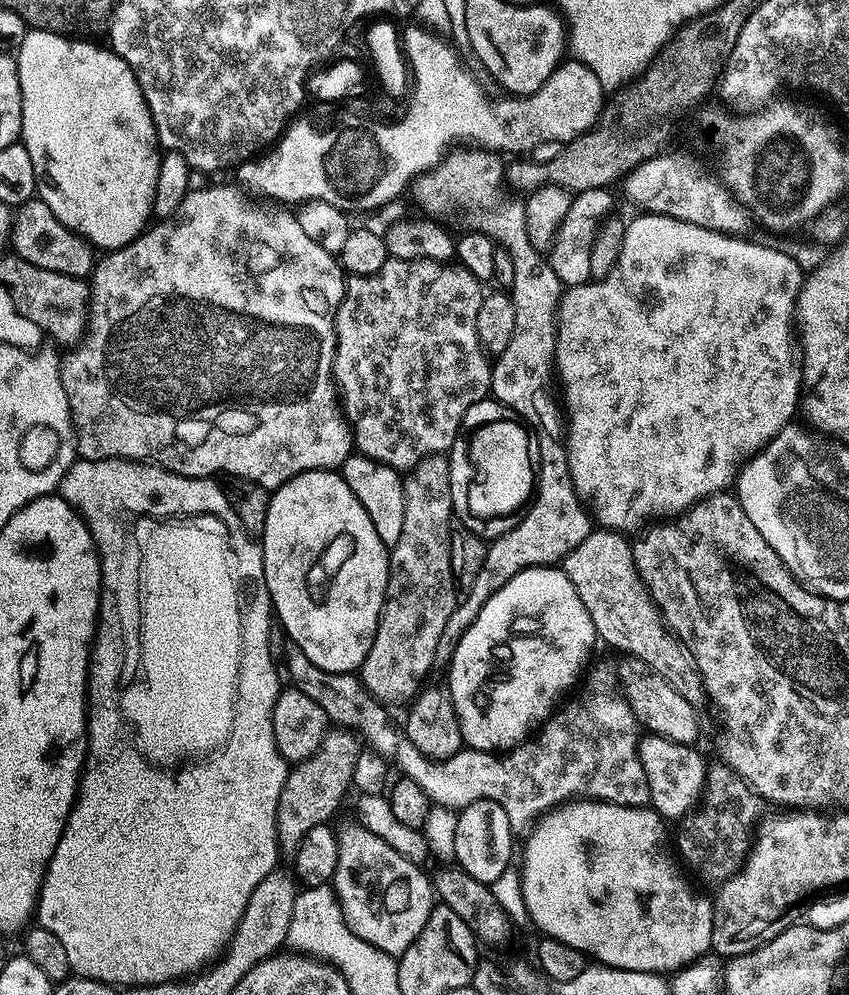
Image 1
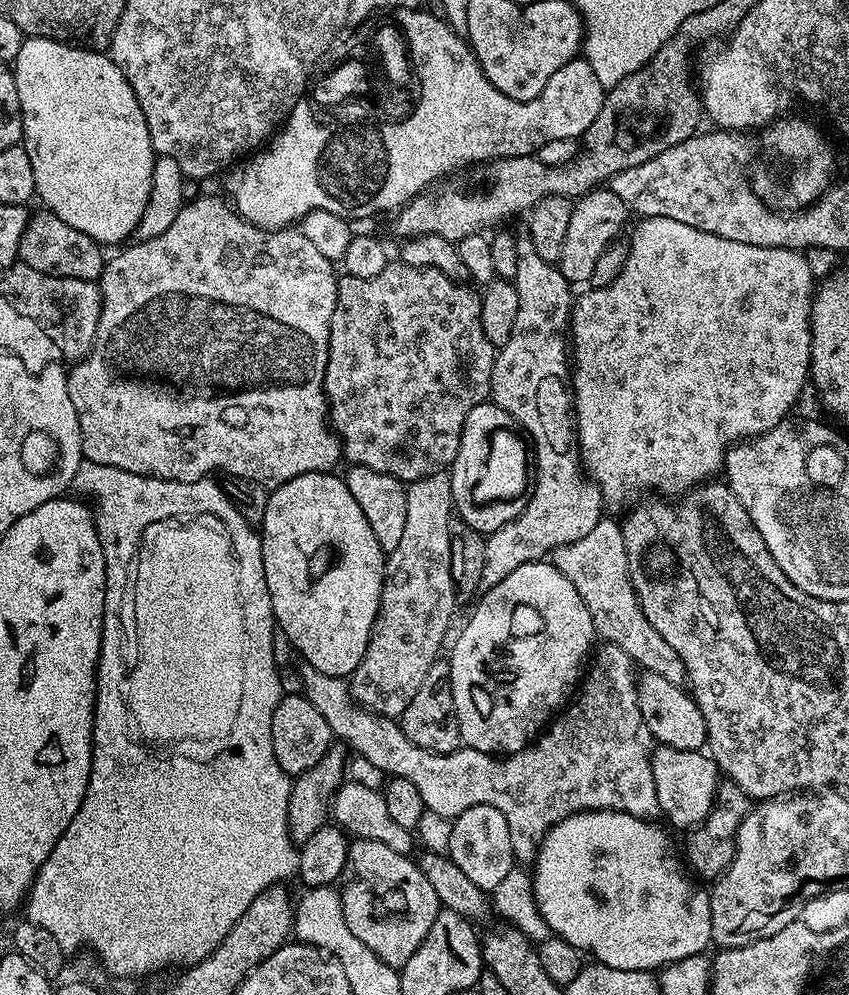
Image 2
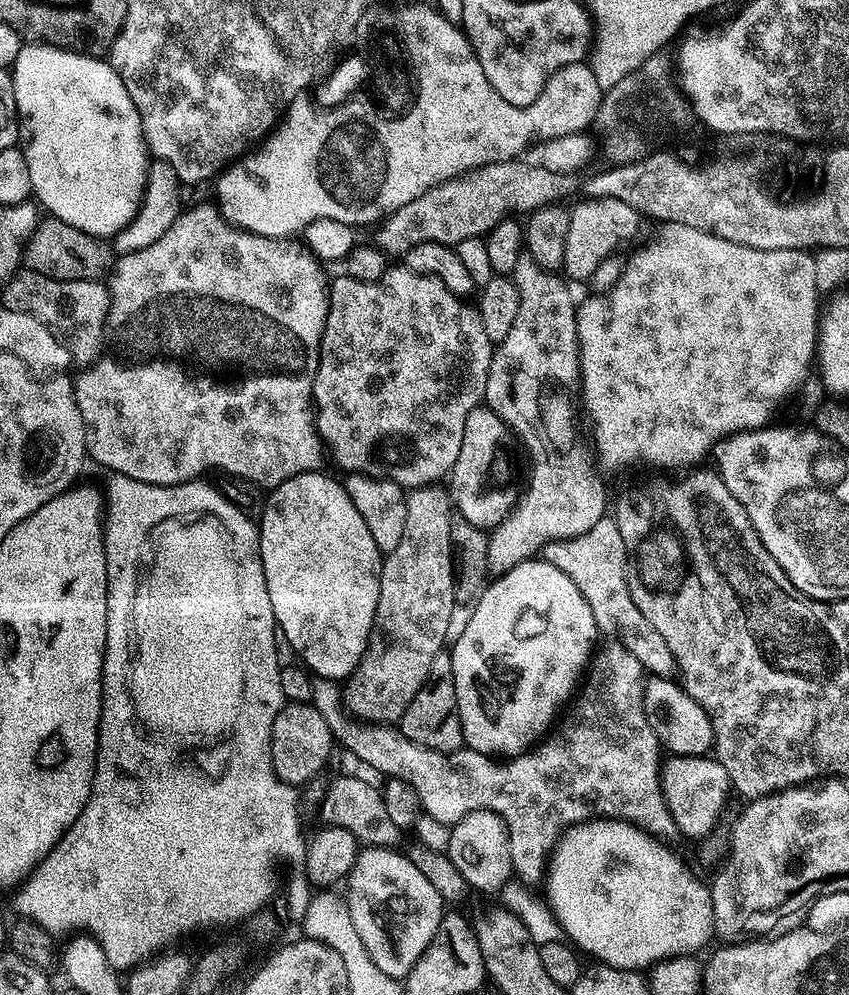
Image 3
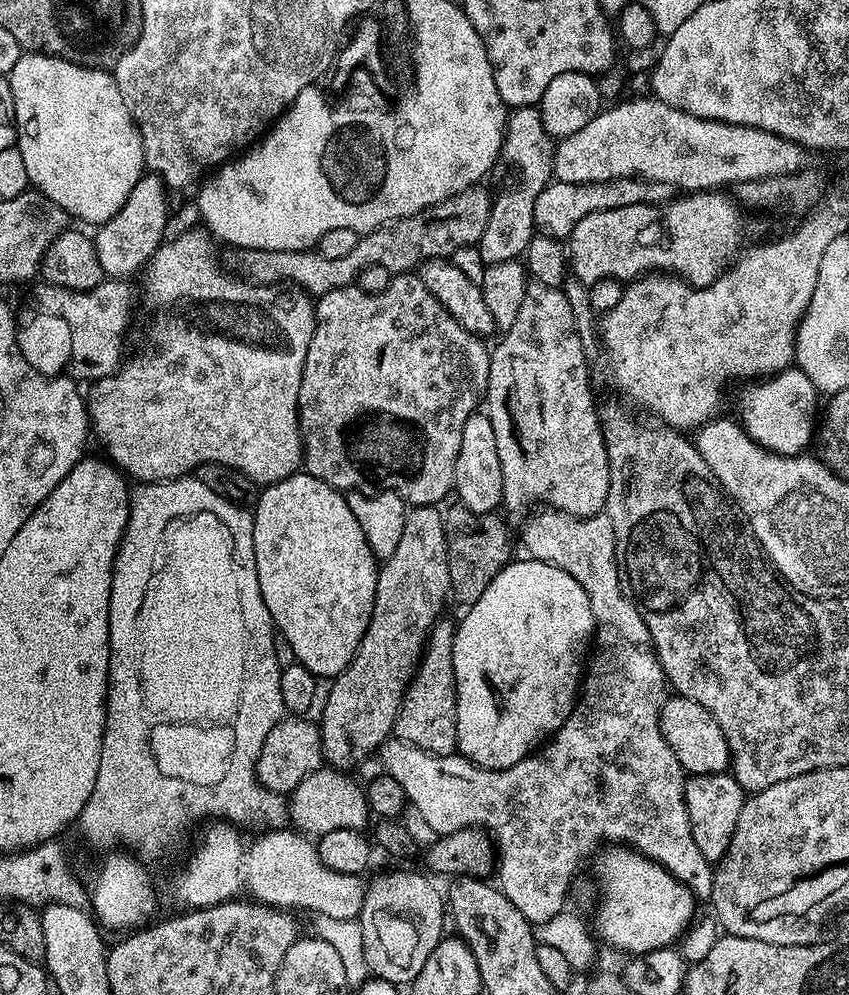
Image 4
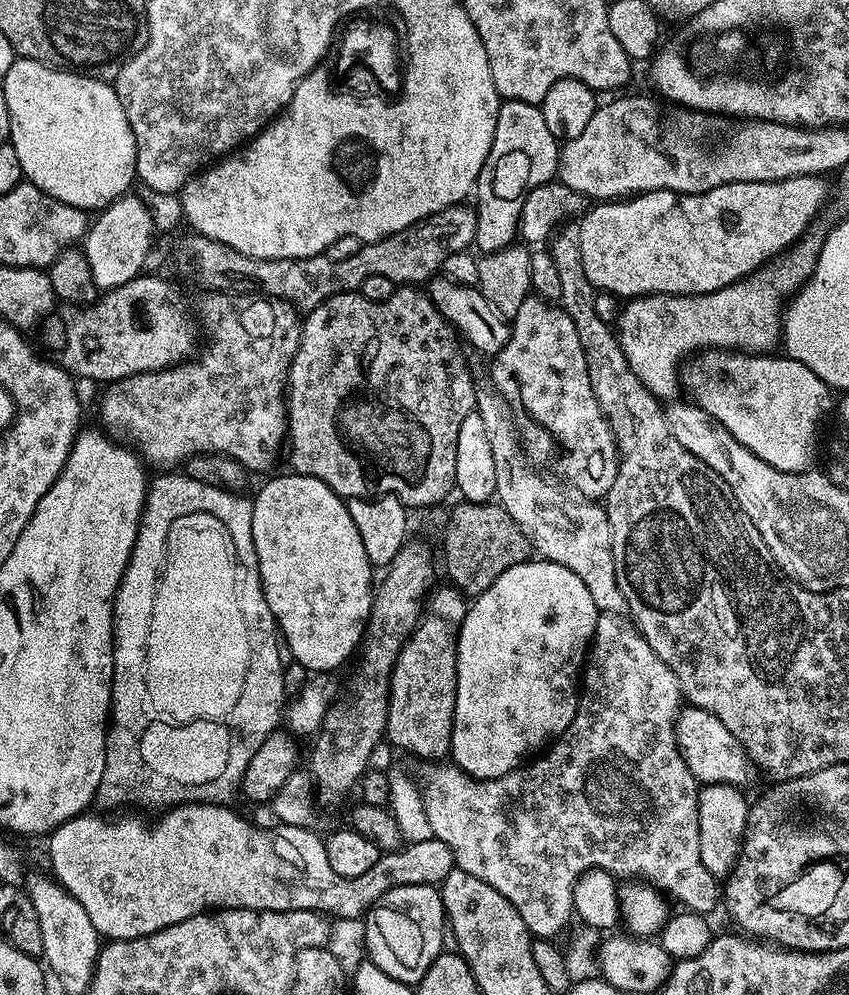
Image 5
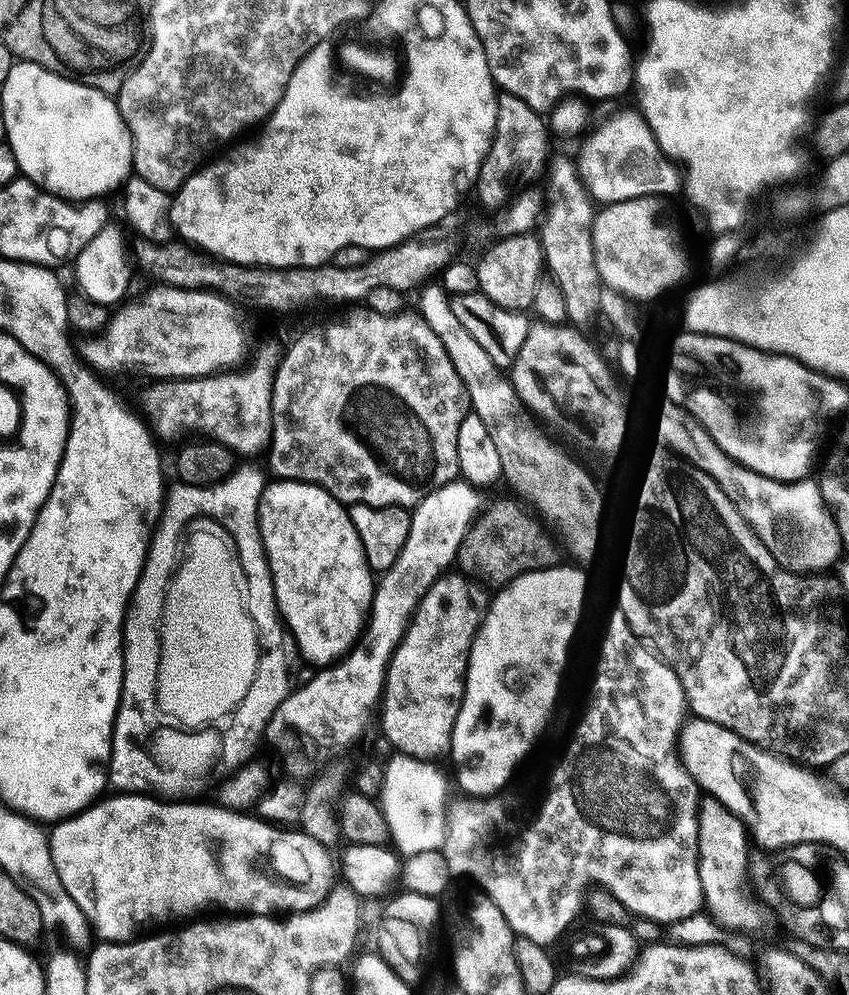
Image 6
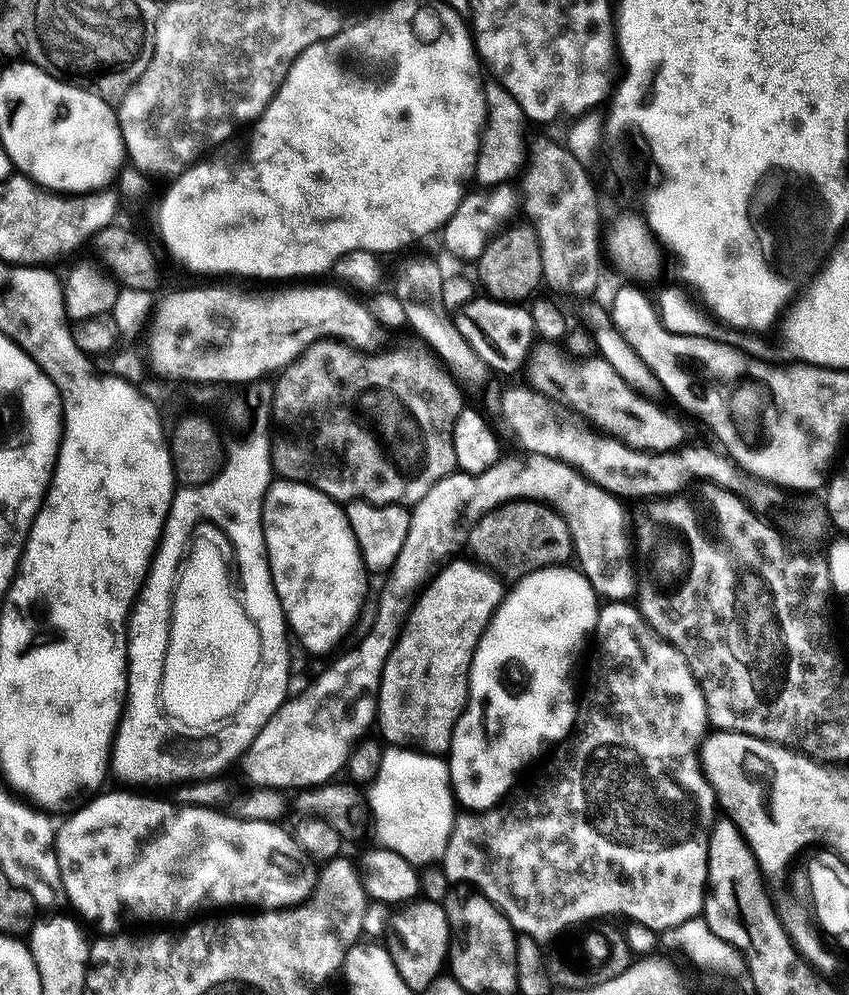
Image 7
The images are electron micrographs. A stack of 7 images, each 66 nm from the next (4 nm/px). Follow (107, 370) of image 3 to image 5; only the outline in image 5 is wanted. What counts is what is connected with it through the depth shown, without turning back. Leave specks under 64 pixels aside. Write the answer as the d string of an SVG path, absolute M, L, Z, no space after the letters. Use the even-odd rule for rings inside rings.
M211 290L203 294L198 320L203 335L204 332L208 335L208 345L205 348L203 345L195 358L189 358L182 364L157 372L139 372L109 383L100 400L103 427L117 437L125 436L120 438L127 441L149 465L180 466L185 460L203 452L220 452L234 458L249 473L271 473L276 459L279 456L281 459L288 434L286 389L288 371L294 362L294 354L300 349L301 313L285 300L269 299L252 316L251 295Z

